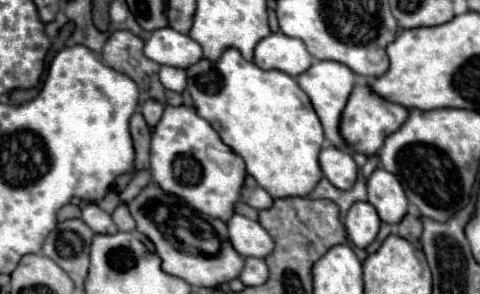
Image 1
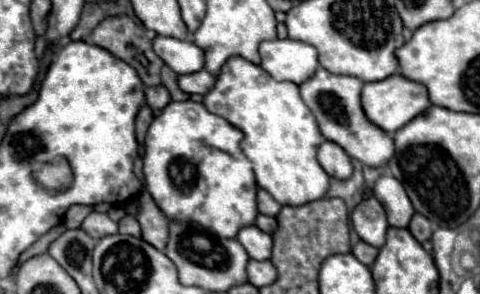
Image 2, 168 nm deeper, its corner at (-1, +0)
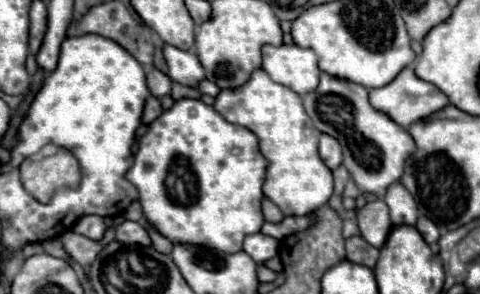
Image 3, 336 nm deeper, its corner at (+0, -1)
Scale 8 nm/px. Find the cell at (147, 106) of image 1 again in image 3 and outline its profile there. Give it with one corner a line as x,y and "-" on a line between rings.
154,65
146,67
146,79
148,79
148,87
150,87
152,95
162,97
162,95
170,93
170,85
172,85
170,77
166,73
162,73
160,69
156,69

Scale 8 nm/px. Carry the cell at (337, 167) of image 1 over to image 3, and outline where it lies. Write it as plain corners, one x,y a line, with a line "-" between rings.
322,133
320,135
320,157
322,161
326,163
326,167
330,169
336,169
340,163
342,163
342,149
340,149
340,143
332,137
332,135
326,135

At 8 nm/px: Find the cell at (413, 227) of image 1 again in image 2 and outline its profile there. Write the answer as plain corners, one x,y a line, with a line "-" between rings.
413,214
411,224
409,224
409,232
415,236
415,240
419,244
427,244
429,242
431,230
433,230
433,224
427,222
427,218
423,218
421,214

